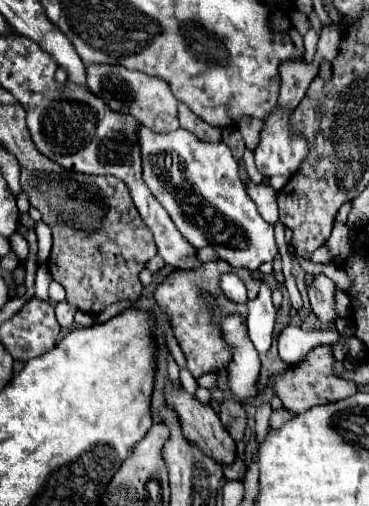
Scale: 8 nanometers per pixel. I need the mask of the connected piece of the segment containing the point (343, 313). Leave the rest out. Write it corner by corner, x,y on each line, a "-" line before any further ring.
336,289
335,291
335,301
336,301
336,311
340,318
347,318
350,316
350,299
346,292
339,291

